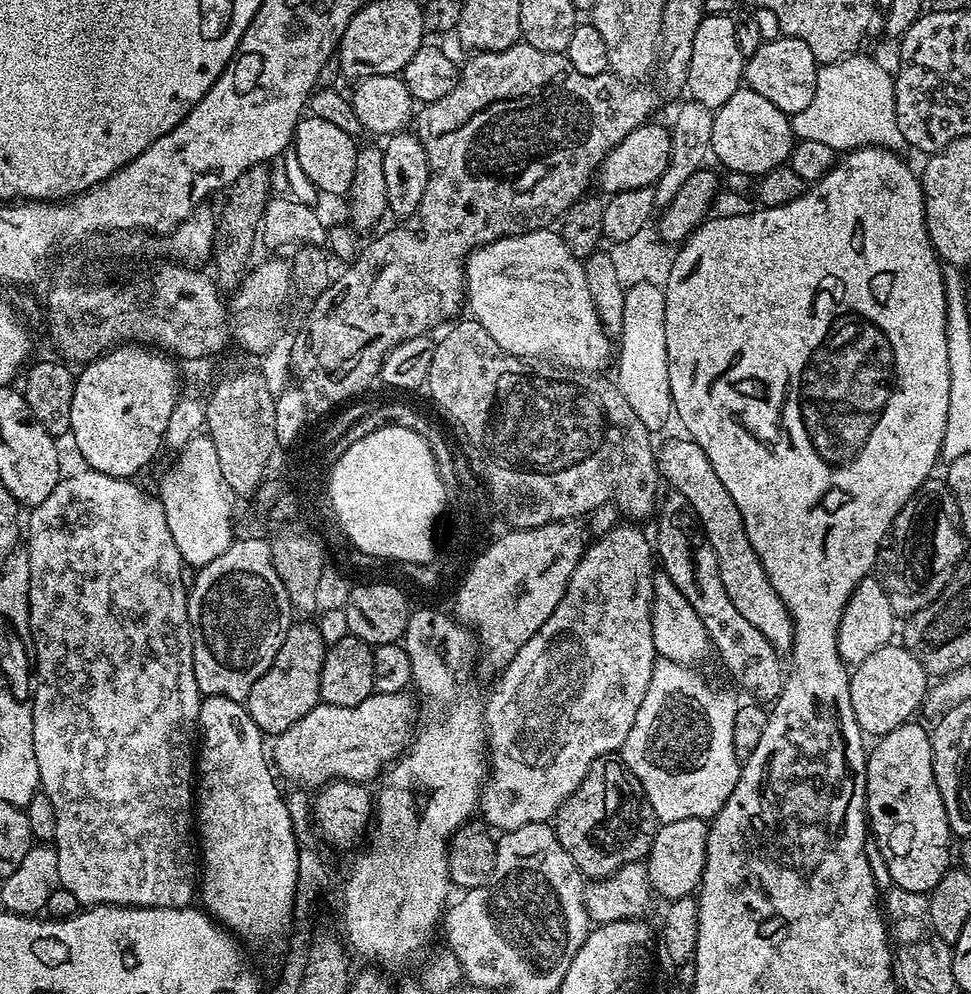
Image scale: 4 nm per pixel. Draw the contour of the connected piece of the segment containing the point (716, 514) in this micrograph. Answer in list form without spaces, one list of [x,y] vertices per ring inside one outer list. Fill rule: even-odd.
[[[691,438],[683,439],[672,440],[661,448],[659,445],[658,467],[661,477],[667,483],[669,480],[671,487],[682,493],[686,502],[690,502],[695,510],[700,527],[703,528],[710,546],[714,546],[716,551],[722,586],[726,586],[726,594],[730,594],[730,602],[734,602],[738,614],[748,619],[777,653],[791,653],[792,619],[786,606],[778,598],[754,546],[750,546],[750,538],[746,538],[742,514],[738,514],[734,498],[730,498],[726,486],[722,486],[722,481],[718,479],[718,474],[714,474],[710,458],[706,458],[706,454]]]

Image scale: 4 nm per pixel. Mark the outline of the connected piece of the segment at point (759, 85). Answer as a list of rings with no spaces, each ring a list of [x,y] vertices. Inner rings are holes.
[[[781,34],[776,40],[763,41],[760,48],[745,59],[743,83],[762,94],[766,102],[774,102],[778,110],[791,118],[805,110],[813,101],[818,79],[817,69],[814,54],[810,54],[810,46],[806,46],[806,42]]]

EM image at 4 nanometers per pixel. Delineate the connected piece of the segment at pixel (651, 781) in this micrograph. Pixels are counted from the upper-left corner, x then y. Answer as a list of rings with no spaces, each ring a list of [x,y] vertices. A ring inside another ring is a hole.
[[[663,658],[657,659],[646,698],[642,698],[634,726],[630,726],[630,734],[626,734],[626,742],[618,753],[624,767],[632,771],[634,778],[638,778],[645,801],[654,810],[657,821],[663,816],[700,820],[700,808],[713,808],[719,812],[721,804],[726,802],[726,798],[730,798],[740,777],[742,764],[737,760],[734,750],[737,701],[732,701],[730,693],[711,688],[696,672],[699,671],[695,667]]]

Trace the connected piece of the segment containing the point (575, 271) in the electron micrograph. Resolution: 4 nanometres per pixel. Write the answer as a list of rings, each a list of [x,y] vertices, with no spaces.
[[[546,227],[539,228],[533,232],[523,232],[517,236],[503,236],[500,240],[490,242],[486,246],[482,246],[470,253],[464,265],[466,304],[467,307],[472,307],[472,312],[470,312],[471,319],[477,320],[482,326],[482,330],[486,330],[486,334],[490,334],[490,338],[494,338],[497,346],[502,351],[509,352],[511,356],[535,358],[537,361],[551,362],[553,365],[562,368],[574,368],[578,372],[599,373],[601,370],[604,370],[607,364],[609,367],[610,361],[614,356],[614,344],[598,318],[598,310],[594,306],[594,298],[590,298],[590,290],[586,290],[586,274],[584,273],[581,261],[577,257],[571,256],[568,252],[563,235],[559,231],[552,231],[556,230]]]

